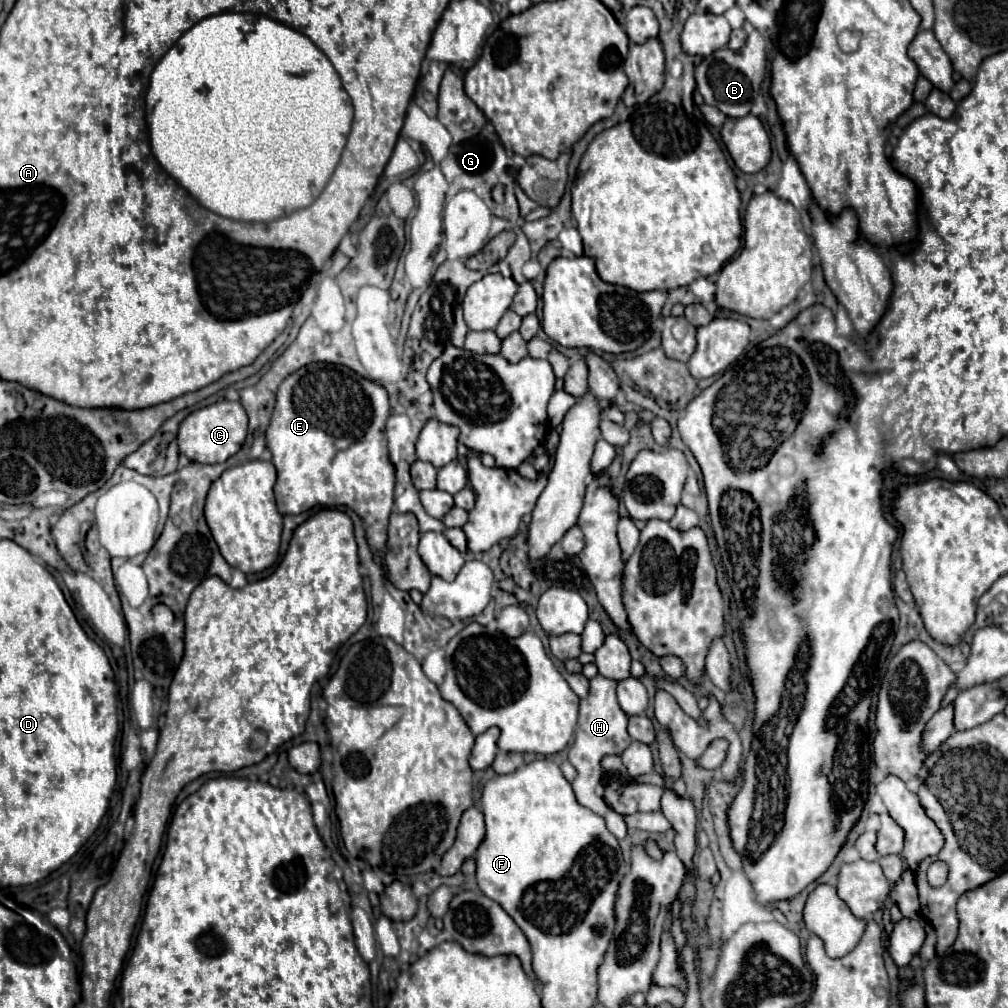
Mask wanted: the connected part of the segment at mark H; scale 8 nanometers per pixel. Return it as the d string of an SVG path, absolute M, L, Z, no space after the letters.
M596 675L594 679L590 679L590 693L586 699L580 701L578 729L576 729L574 745L570 747L570 753L568 753L568 761L578 771L578 777L572 781L578 803L592 809L596 815L604 815L608 811L608 805L604 803L604 799L596 795L596 785L600 783L602 773L604 773L600 759L610 753L620 755L632 743L628 731L626 731L626 725L628 725L628 715L618 705L616 681L606 679L602 675Z

